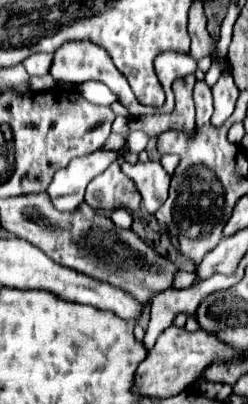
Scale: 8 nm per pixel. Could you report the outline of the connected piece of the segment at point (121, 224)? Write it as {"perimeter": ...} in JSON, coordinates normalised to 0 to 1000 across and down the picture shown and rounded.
{"perimeter":[[[504,517],[464,520],[448,532],[448,545],[476,567],[520,567],[536,550],[528,530]]]}

